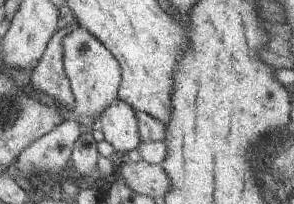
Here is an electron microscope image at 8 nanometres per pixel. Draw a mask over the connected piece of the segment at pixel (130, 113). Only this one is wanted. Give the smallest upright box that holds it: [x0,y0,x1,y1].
[98,99,141,158]

